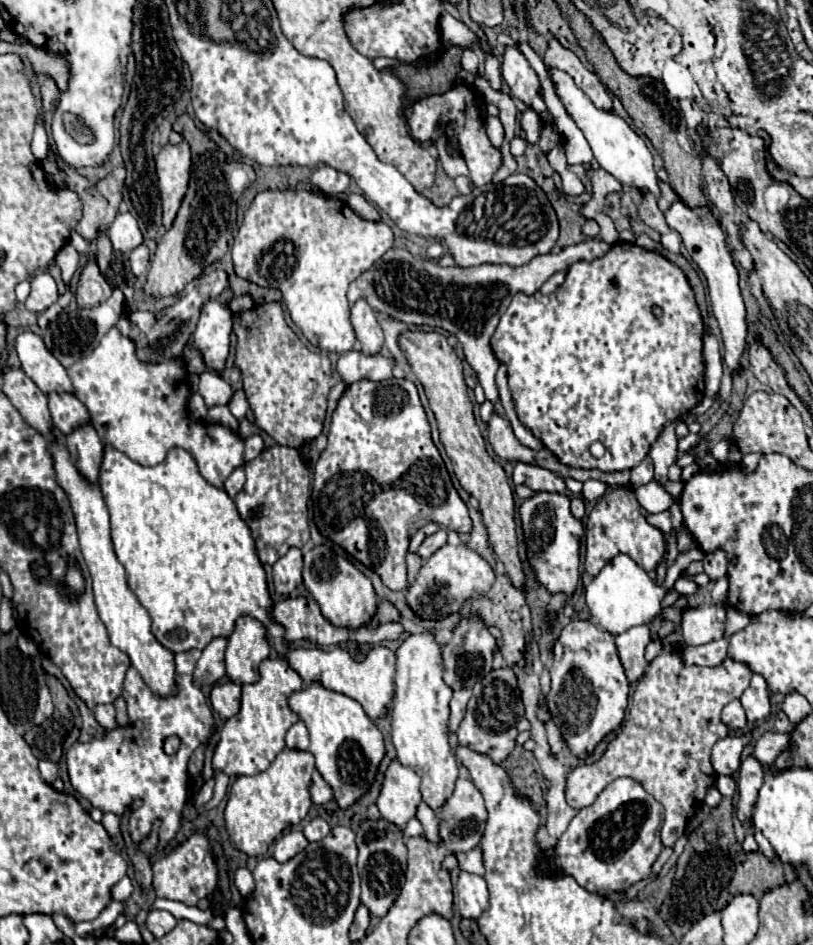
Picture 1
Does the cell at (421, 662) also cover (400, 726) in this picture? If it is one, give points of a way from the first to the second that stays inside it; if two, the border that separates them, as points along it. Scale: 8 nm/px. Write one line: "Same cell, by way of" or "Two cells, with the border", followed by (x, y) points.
Same cell, by way of (412, 697)

